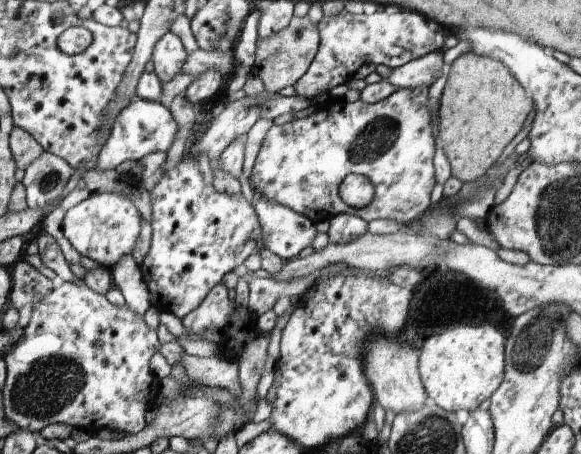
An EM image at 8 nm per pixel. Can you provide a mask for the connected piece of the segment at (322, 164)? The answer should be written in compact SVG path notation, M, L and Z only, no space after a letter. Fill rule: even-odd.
M429 87L398 89L388 98L375 104L367 104L360 99L349 104L342 99L327 98L309 118L294 120L283 126L273 125L267 132L255 160L251 185L265 198L291 208L314 224L330 220L335 214L342 213L359 216L367 223L377 219L396 220L407 227L423 212L429 212L429 194L435 186L435 138L431 128L431 116L427 110L428 91ZM349 174L367 176L373 184L373 201L363 208L344 204L339 195L341 182Z

